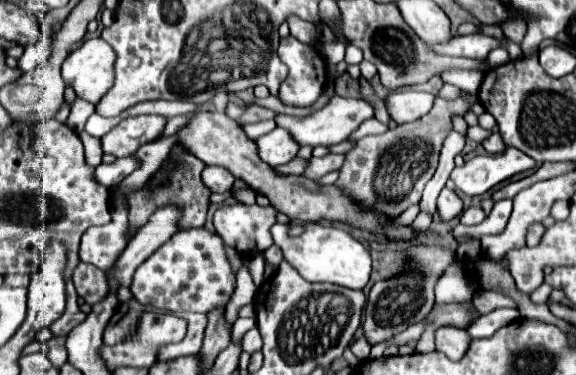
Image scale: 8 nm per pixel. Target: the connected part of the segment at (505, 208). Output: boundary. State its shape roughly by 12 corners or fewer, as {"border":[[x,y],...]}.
{"border":[[496,201],[490,215],[480,225],[459,223],[455,238],[462,233],[496,235],[508,223],[513,202]]}

